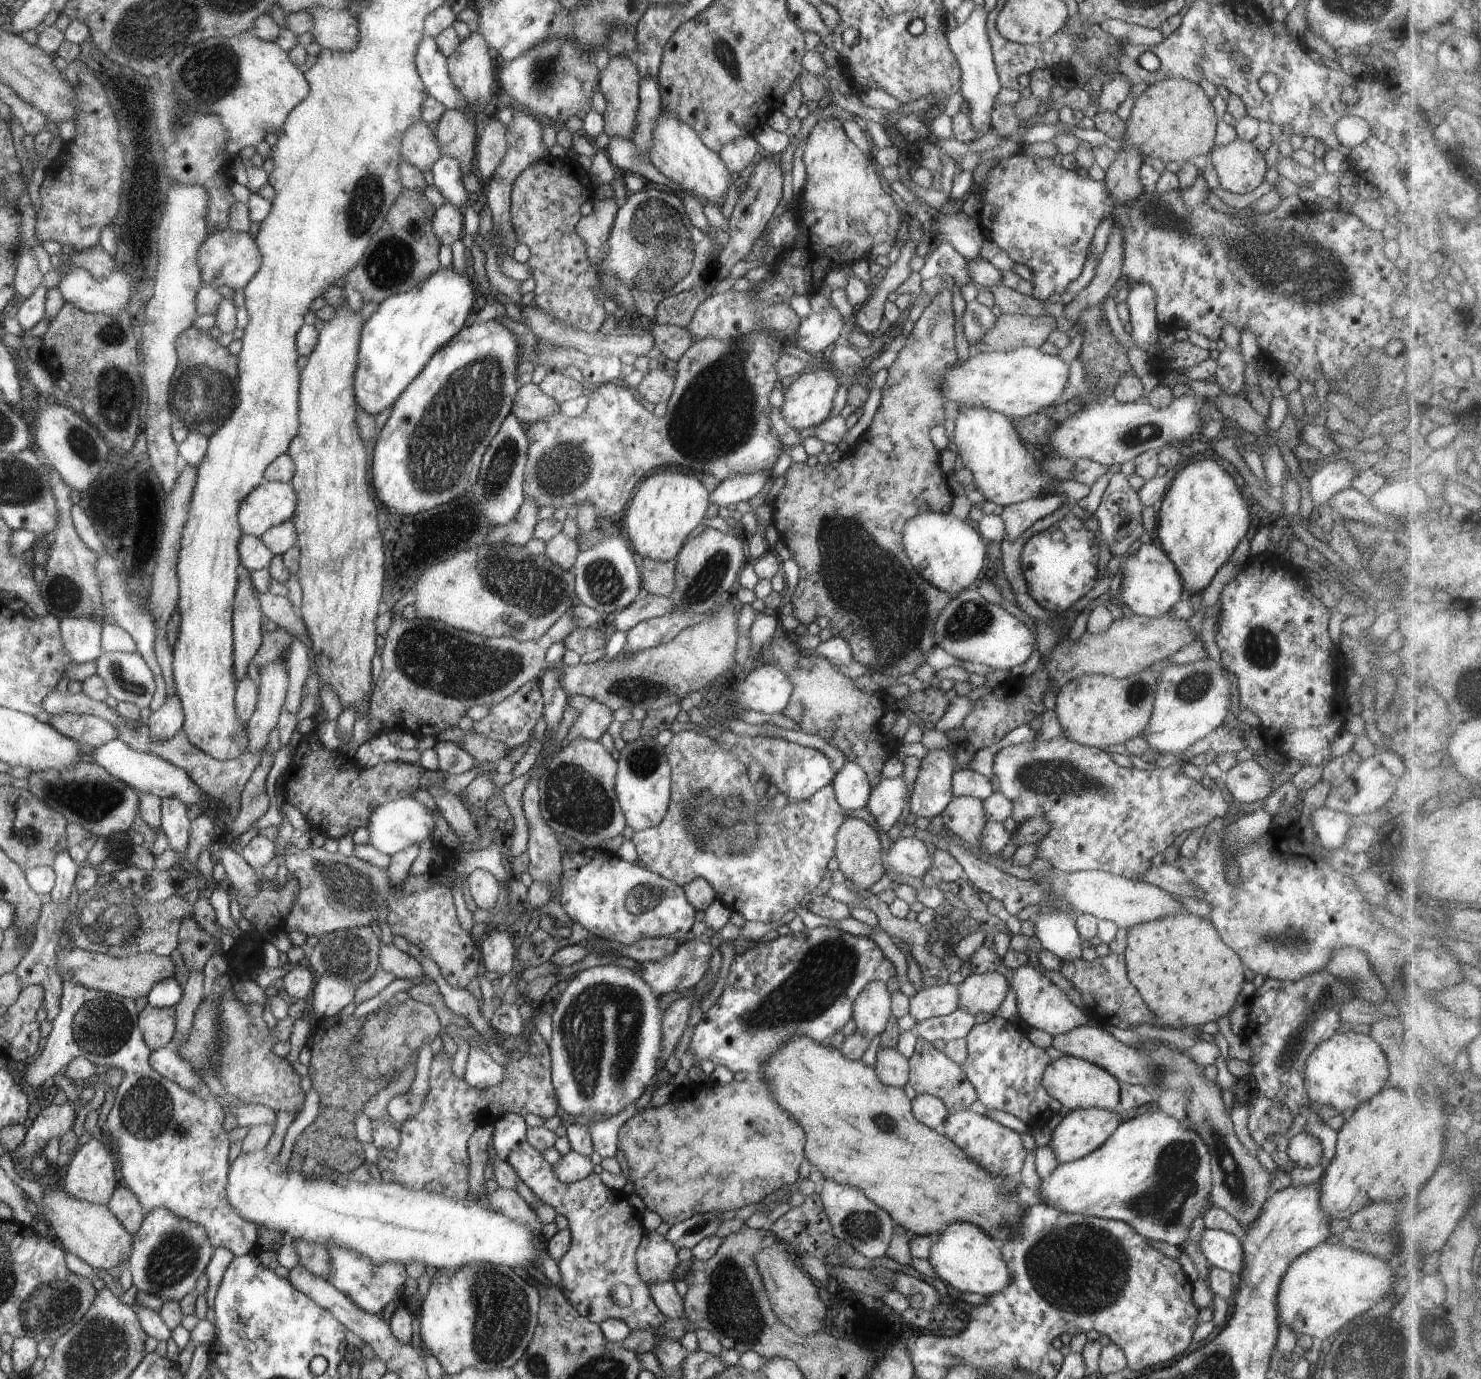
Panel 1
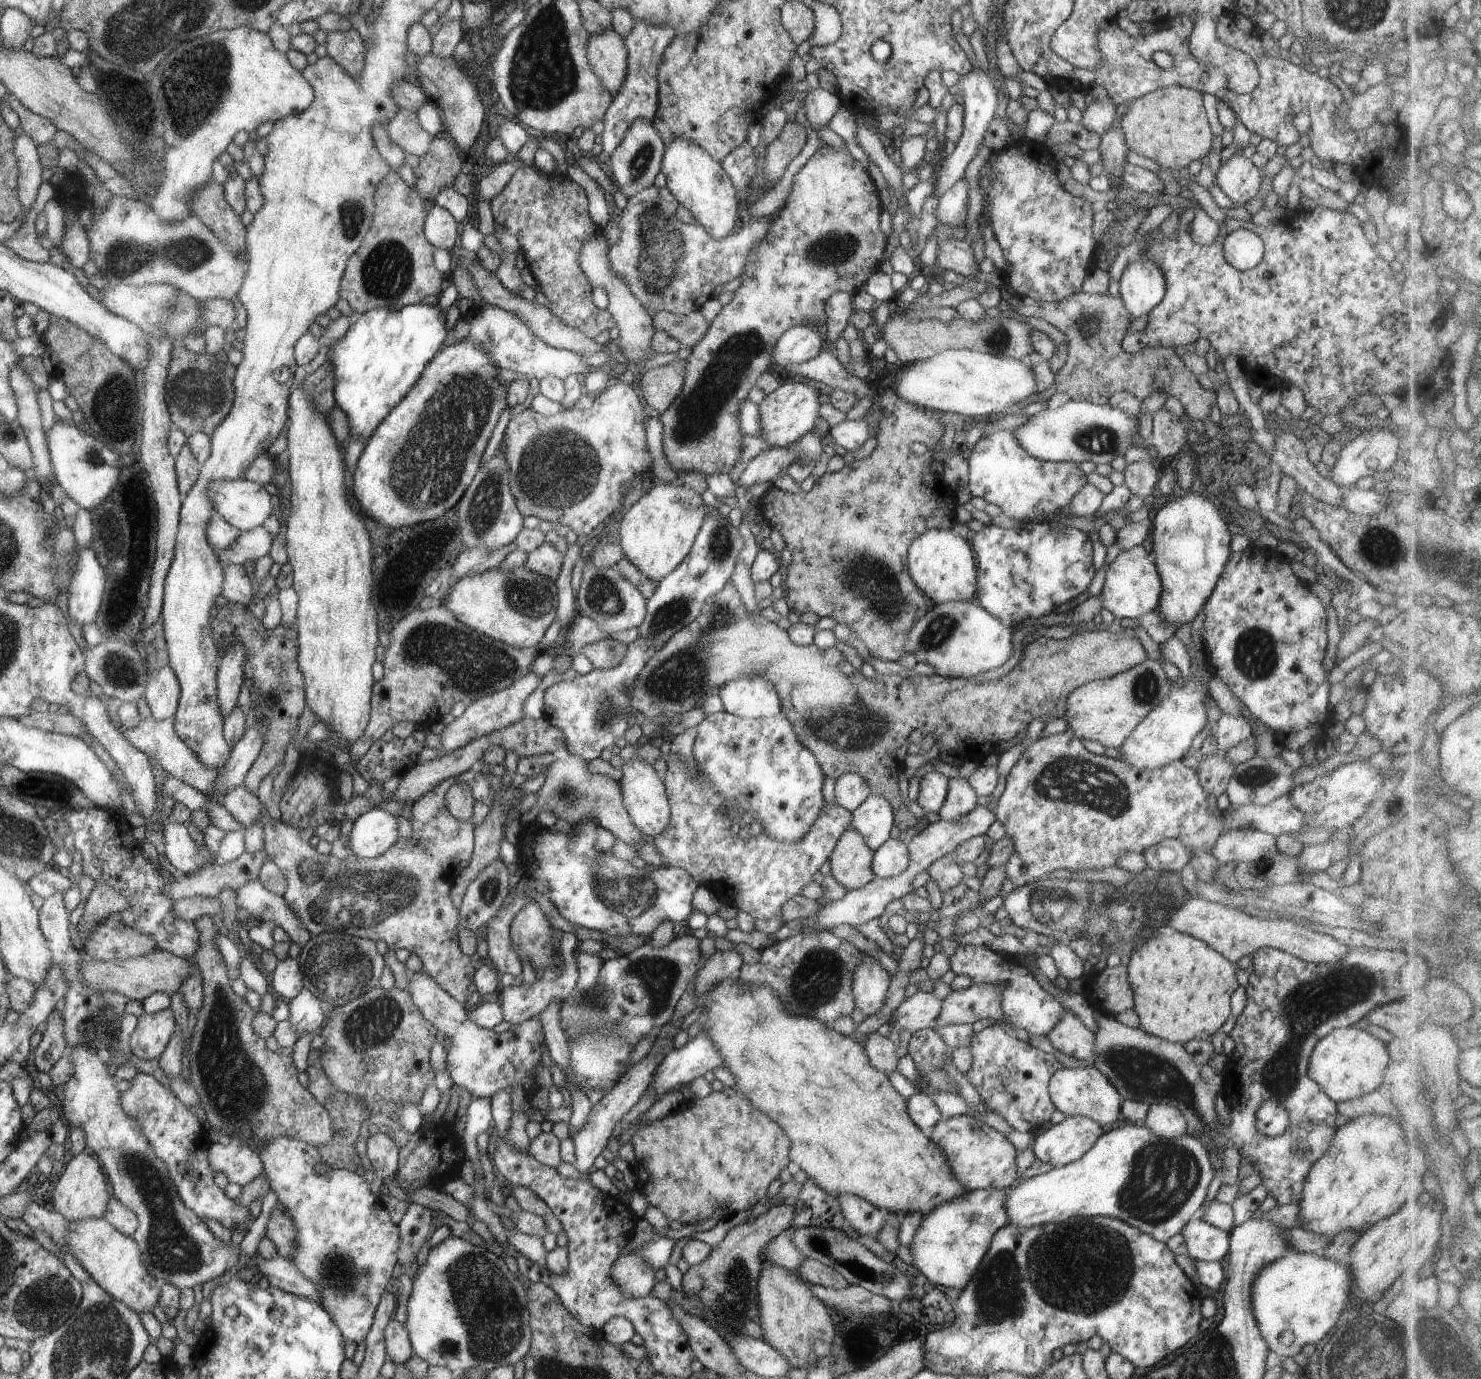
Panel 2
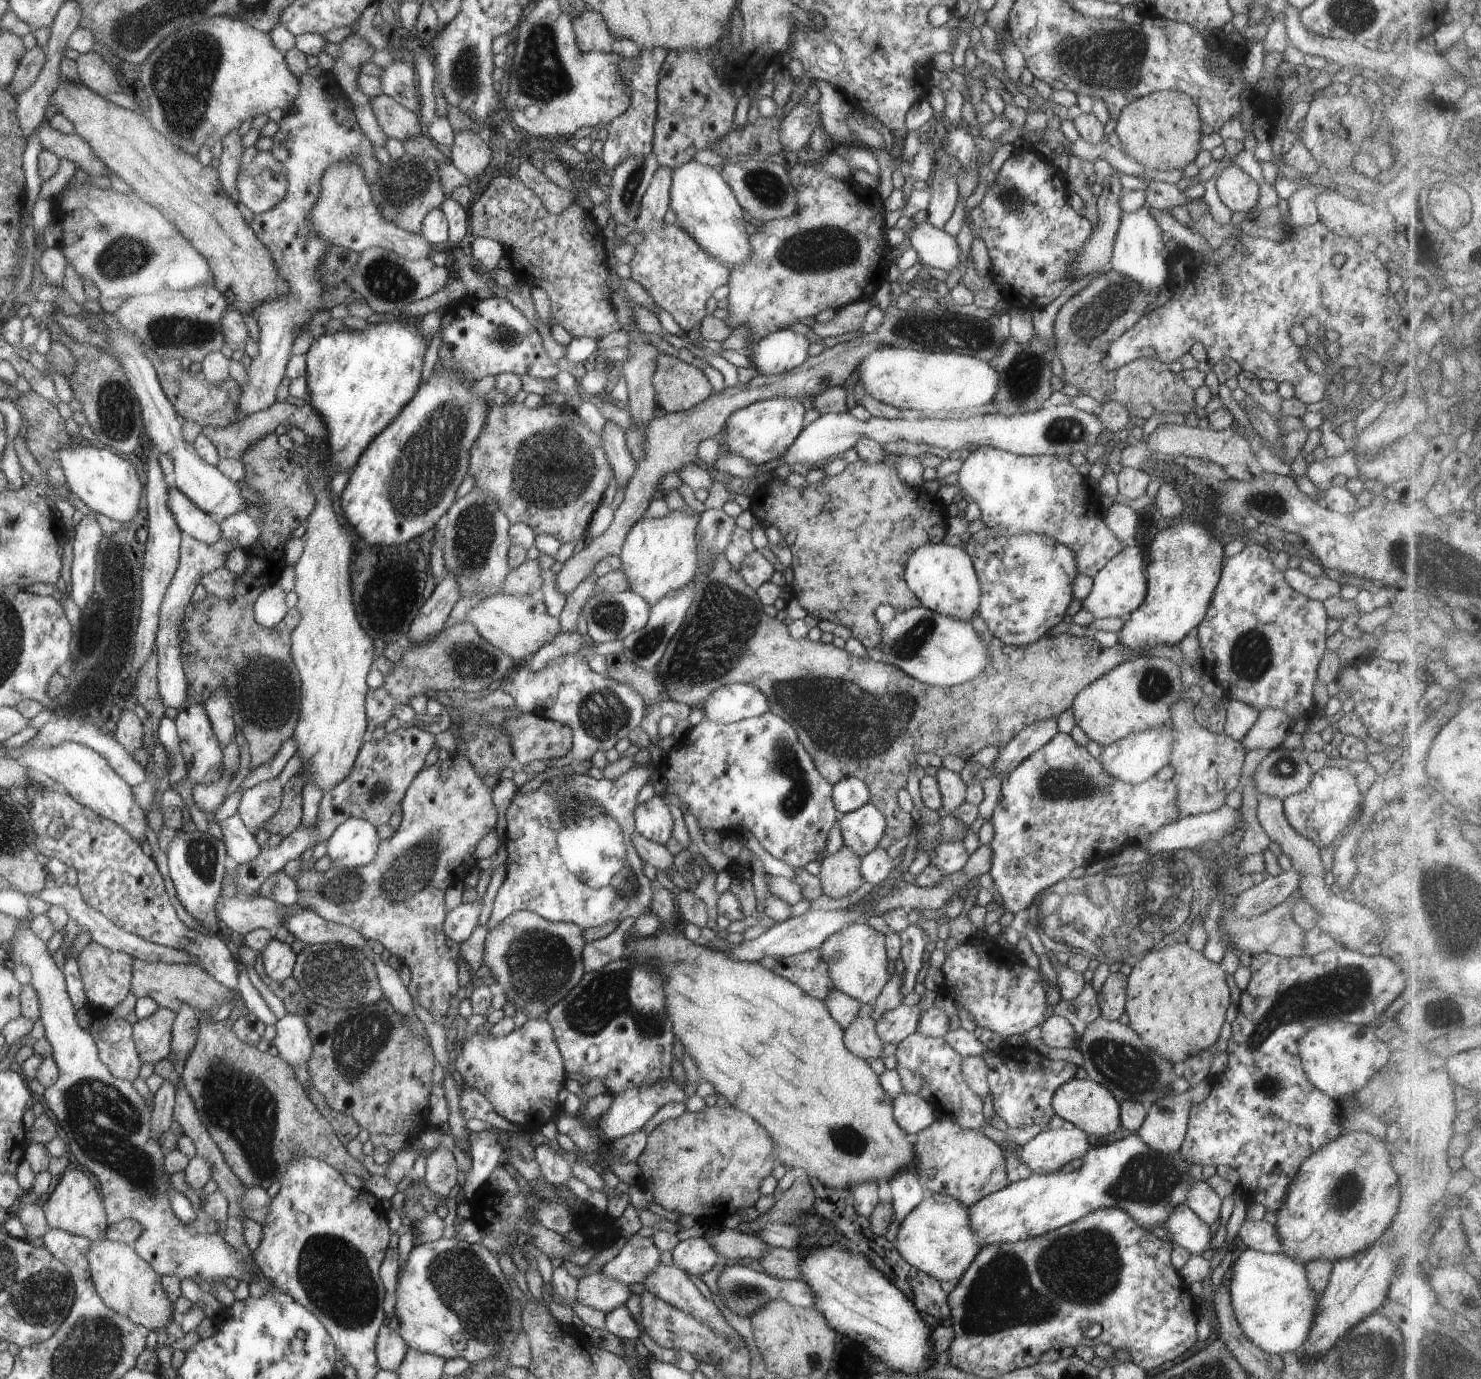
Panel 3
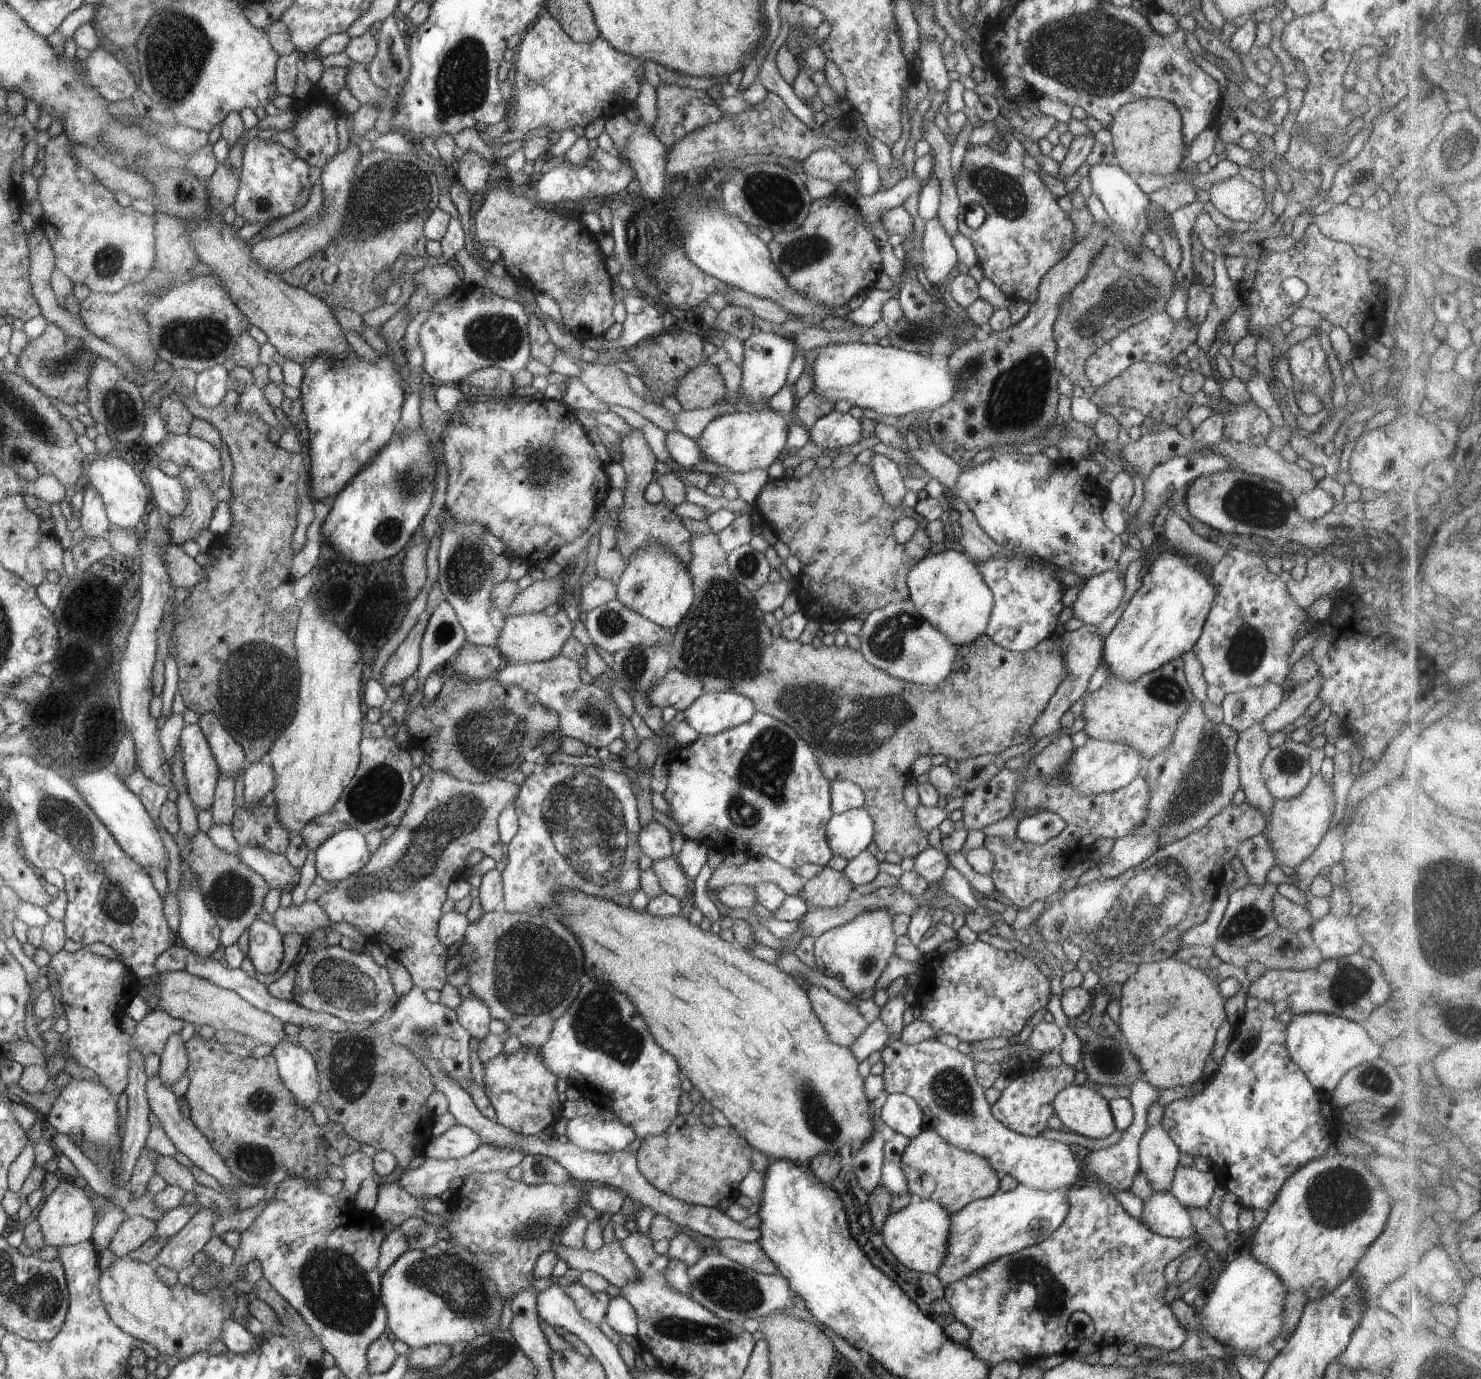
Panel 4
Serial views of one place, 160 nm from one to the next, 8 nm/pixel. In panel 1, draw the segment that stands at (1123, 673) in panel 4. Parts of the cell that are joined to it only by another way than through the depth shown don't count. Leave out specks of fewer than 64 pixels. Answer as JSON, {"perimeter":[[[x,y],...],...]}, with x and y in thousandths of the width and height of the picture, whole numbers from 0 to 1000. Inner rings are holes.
{"perimeter":[[[813,331],[805,332],[794,344],[783,364],[781,389],[783,391],[784,397],[797,415],[797,421],[799,423],[799,431],[801,434],[805,431],[812,431],[815,427],[822,413],[831,407],[835,396],[841,390],[844,381],[844,367],[839,361],[837,352],[833,351],[829,342],[825,339],[824,334],[822,333],[813,333]]]}

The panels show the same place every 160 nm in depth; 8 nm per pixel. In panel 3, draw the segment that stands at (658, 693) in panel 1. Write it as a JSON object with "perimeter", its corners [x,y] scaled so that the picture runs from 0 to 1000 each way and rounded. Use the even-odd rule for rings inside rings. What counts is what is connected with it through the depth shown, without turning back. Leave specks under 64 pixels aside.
{"perimeter":[[[485,402],[482,403],[482,410],[481,413],[477,413],[474,415],[470,422],[469,422],[469,435],[466,438],[463,447],[462,448],[460,454],[455,460],[455,462],[451,466],[451,468],[447,478],[444,480],[444,488],[444,490],[448,495],[448,499],[450,499],[450,508],[454,508],[456,510],[462,511],[465,512],[467,515],[474,514],[474,511],[475,508],[477,508],[481,502],[483,502],[485,499],[488,497],[495,496],[495,495],[503,495],[508,496],[509,499],[513,499],[513,502],[516,502],[520,508],[520,515],[519,516],[523,516],[525,519],[529,520],[538,532],[539,536],[543,543],[550,553],[550,557],[552,561],[562,570],[564,569],[569,564],[571,563],[577,563],[582,566],[583,569],[586,569],[586,574],[587,577],[587,581],[589,584],[591,584],[597,590],[598,593],[598,605],[604,608],[604,609],[608,609],[610,606],[613,606],[616,603],[616,598],[618,598],[615,593],[615,590],[612,590],[607,584],[606,580],[605,580],[605,576],[609,571],[612,571],[613,563],[614,563],[614,555],[619,553],[619,548],[624,545],[629,545],[632,547],[635,551],[639,548],[645,547],[650,551],[654,552],[656,550],[660,545],[671,541],[675,544],[678,542],[679,540],[685,534],[687,534],[693,526],[698,525],[700,523],[705,523],[707,521],[714,522],[716,518],[724,513],[725,506],[727,506],[727,503],[732,499],[734,499],[737,495],[741,493],[756,482],[760,480],[766,476],[766,474],[753,466],[750,470],[747,470],[744,468],[743,466],[739,463],[733,463],[733,462],[725,462],[721,460],[716,460],[716,461],[704,461],[702,464],[697,466],[697,467],[693,467],[693,468],[681,468],[677,468],[671,461],[668,459],[667,454],[666,453],[666,450],[662,448],[662,447],[658,446],[656,449],[656,454],[659,455],[659,458],[662,460],[667,466],[667,470],[670,473],[670,480],[664,487],[662,487],[662,490],[659,490],[658,493],[654,493],[651,496],[643,497],[643,498],[635,498],[635,497],[628,497],[628,496],[625,496],[613,490],[612,487],[608,486],[608,484],[604,484],[604,483],[591,480],[587,477],[581,477],[579,476],[575,476],[571,473],[571,471],[568,471],[564,470],[562,466],[558,467],[555,465],[548,466],[546,462],[542,463],[542,464],[537,464],[533,462],[532,459],[532,455],[529,453],[528,450],[523,448],[520,448],[517,445],[517,439],[512,434],[510,429],[504,424],[504,422],[501,420],[499,415],[497,415],[494,412],[494,409],[492,408],[489,402]]]}

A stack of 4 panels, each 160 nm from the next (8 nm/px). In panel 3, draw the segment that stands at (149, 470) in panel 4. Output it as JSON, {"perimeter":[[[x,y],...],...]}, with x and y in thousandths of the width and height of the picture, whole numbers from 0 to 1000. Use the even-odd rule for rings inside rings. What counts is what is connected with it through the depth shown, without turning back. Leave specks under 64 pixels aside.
{"perimeter":[[[115,352],[116,372],[124,388],[128,389],[137,394],[145,394],[149,391],[150,384],[149,378],[133,368],[122,355]]]}

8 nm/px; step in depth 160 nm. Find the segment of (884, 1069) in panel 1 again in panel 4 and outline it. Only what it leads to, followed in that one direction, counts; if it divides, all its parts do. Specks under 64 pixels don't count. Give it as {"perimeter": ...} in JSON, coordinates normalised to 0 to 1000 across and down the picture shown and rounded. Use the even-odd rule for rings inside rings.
{"perimeter":[[[548,714],[544,719],[560,755],[569,759],[577,759],[587,744],[579,731],[574,730],[573,726],[568,725],[554,715]]]}

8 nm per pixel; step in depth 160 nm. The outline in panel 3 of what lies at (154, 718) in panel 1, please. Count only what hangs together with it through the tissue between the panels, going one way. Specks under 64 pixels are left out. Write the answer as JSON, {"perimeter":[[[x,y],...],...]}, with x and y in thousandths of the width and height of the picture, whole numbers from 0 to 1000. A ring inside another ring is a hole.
{"perimeter":[[[124,389],[124,394],[122,397],[121,413],[118,416],[118,420],[115,421],[113,433],[111,434],[109,443],[107,447],[107,458],[105,463],[105,476],[107,476],[107,502],[109,511],[119,515],[123,515],[126,512],[126,499],[126,489],[123,484],[123,470],[122,468],[122,453],[126,441],[132,426],[136,423],[139,416],[143,416],[147,412],[151,411],[152,407],[157,399],[157,393],[149,390],[145,394],[137,394],[128,389]]]}

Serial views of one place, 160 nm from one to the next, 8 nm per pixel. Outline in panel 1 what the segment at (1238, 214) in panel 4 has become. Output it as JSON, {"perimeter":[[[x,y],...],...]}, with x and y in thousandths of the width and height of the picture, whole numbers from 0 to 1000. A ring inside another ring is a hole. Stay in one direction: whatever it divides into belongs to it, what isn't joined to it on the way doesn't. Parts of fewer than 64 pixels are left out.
{"perimeter":[[[835,101],[828,105],[820,106],[816,111],[817,117],[820,120],[824,131],[824,136],[834,141],[843,141],[855,132],[855,117],[845,103]]]}

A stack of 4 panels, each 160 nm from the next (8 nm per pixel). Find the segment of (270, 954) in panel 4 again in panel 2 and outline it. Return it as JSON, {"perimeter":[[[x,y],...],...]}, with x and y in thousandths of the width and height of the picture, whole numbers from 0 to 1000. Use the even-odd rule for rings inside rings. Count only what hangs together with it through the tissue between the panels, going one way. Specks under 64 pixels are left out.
{"perimeter":[[[194,694],[189,697],[181,709],[184,721],[192,727],[197,726],[205,719],[205,705],[199,695]]]}

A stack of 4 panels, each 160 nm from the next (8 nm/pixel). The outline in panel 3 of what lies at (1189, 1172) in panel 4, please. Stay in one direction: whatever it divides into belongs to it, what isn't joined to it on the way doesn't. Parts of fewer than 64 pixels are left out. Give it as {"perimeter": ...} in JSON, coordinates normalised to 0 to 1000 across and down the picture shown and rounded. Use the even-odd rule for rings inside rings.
{"perimeter":[[[806,856],[802,863],[801,874],[814,888],[821,890],[824,885],[825,870],[813,856]]]}

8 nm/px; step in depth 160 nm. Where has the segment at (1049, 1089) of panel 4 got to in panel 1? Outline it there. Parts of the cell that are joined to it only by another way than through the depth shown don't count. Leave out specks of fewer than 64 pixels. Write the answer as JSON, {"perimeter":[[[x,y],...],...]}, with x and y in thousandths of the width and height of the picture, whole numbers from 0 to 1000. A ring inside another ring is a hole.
{"perimeter":[[[671,737],[664,743],[659,743],[652,754],[653,767],[649,774],[666,804],[684,809],[696,819],[706,816],[715,807],[716,801],[703,786],[710,768],[706,761],[695,756],[693,747],[687,740]]]}

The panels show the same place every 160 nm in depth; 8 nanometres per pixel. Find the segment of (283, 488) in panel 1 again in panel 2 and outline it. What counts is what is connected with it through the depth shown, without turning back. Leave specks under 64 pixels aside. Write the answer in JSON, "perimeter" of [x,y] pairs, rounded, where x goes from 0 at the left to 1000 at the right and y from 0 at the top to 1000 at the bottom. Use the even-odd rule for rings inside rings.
{"perimeter":[[[151,348],[142,352],[145,371],[161,385],[176,382],[184,371],[184,358],[169,348]]]}

